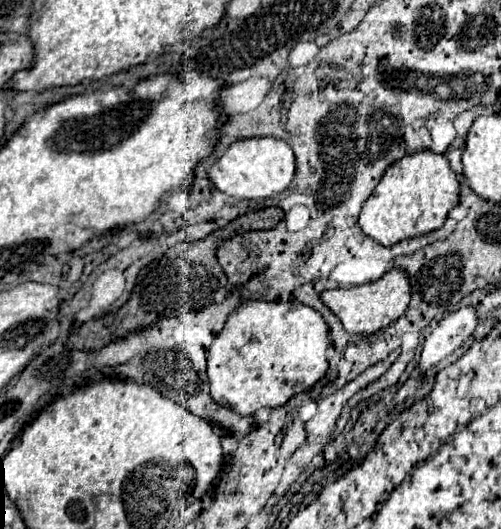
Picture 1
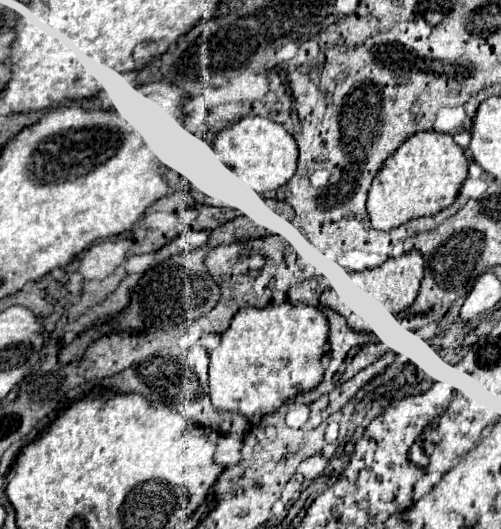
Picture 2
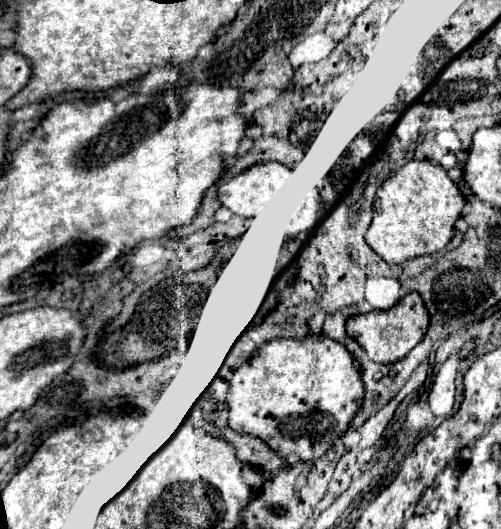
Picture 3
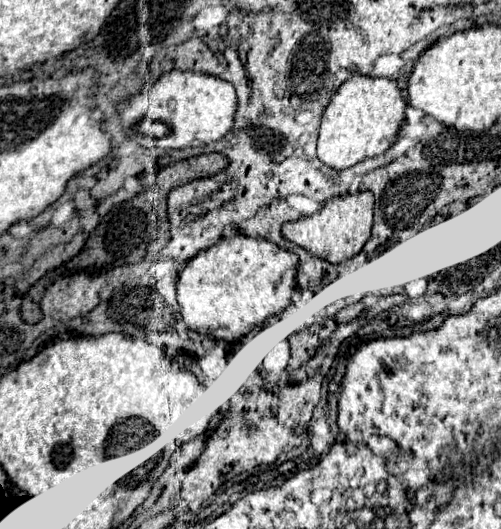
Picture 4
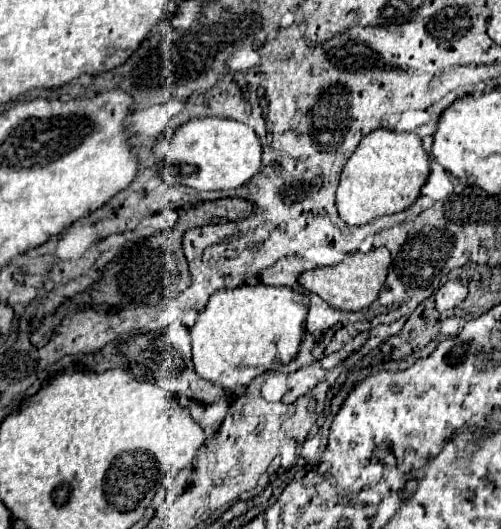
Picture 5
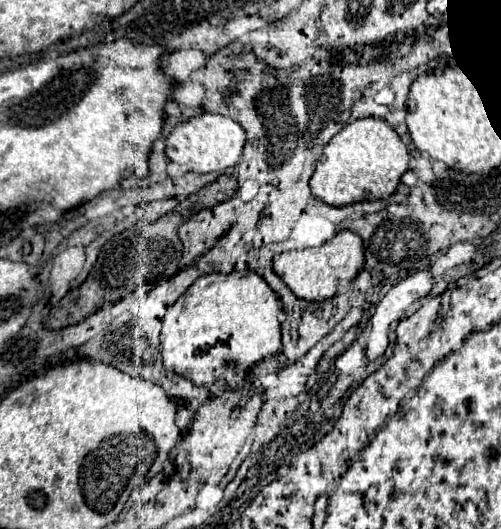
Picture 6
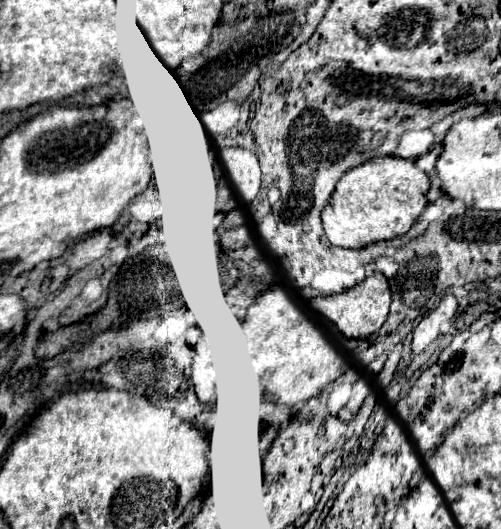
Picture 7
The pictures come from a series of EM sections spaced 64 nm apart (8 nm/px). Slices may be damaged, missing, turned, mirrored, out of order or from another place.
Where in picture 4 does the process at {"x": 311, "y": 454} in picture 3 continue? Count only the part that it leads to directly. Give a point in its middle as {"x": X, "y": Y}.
{"x": 222, "y": 291}

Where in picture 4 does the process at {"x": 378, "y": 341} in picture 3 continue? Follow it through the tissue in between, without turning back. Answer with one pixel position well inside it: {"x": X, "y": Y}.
{"x": 344, "y": 227}

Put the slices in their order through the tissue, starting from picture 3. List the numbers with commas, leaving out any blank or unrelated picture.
3, 6, 1, 7, 2, 5, 4

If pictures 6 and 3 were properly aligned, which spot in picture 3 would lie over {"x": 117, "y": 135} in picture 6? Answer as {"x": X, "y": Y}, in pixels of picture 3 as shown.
{"x": 165, "y": 183}

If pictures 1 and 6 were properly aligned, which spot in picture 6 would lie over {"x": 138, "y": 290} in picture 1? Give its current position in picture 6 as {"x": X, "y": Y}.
{"x": 97, "y": 264}

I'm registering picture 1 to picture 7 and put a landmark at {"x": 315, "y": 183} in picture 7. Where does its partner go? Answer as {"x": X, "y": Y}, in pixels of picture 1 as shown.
{"x": 358, "y": 169}

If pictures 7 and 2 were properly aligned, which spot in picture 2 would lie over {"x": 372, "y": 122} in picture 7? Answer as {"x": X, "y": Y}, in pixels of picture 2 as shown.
{"x": 420, "y": 102}

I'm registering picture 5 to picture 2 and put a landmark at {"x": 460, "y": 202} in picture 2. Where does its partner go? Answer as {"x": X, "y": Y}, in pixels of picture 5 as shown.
{"x": 427, "y": 206}

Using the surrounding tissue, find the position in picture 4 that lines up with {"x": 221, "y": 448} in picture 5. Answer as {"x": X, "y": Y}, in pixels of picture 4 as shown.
{"x": 231, "y": 427}

